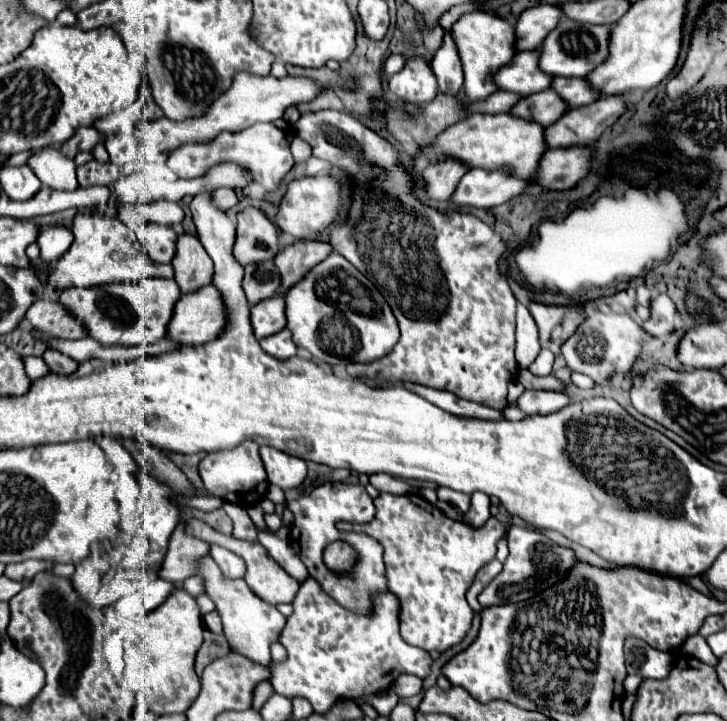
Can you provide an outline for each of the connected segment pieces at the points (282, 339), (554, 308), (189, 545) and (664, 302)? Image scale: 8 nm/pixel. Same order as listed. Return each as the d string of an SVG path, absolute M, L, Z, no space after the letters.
M285 327L283 331L271 335L271 337L261 339L259 343L261 343L261 347L263 347L269 355L273 355L273 357L277 357L277 359L289 359L289 357L297 355L297 347L295 347L293 337L291 337L291 331L289 331L287 327Z
M529 303L529 311L539 327L539 337L541 341L551 339L551 331L563 321L565 313L569 311L569 305L543 305L543 303Z
M181 519L181 523L171 535L169 551L157 575L169 583L183 583L187 577L195 575L197 571L195 561L199 557L205 557L207 553L209 553L209 545L195 537L189 537L185 533L185 519Z
M661 293L651 299L651 319L643 325L653 337L661 339L673 331L673 315L677 313L673 301Z

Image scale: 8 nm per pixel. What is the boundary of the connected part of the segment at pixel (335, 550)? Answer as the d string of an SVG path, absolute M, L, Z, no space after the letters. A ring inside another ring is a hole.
M335 541L327 545L323 553L323 561L333 573L351 573L357 563L357 553L349 543Z

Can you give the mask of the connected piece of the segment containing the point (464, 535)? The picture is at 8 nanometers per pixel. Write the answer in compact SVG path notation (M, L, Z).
M381 493L375 499L375 507L377 515L371 523L353 525L339 521L335 527L339 531L367 533L383 545L387 591L399 599L401 637L409 645L427 651L447 651L451 645L461 643L471 627L473 609L465 593L475 573L495 557L497 541L505 527L495 517L489 517L485 527L473 529L467 523L445 517L435 505L413 495Z

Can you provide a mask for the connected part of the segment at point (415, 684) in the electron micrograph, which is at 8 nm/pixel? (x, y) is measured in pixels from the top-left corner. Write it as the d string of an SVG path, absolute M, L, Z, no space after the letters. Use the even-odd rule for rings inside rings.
M399 675L397 681L393 683L393 691L403 699L413 697L421 691L421 679L415 675Z

